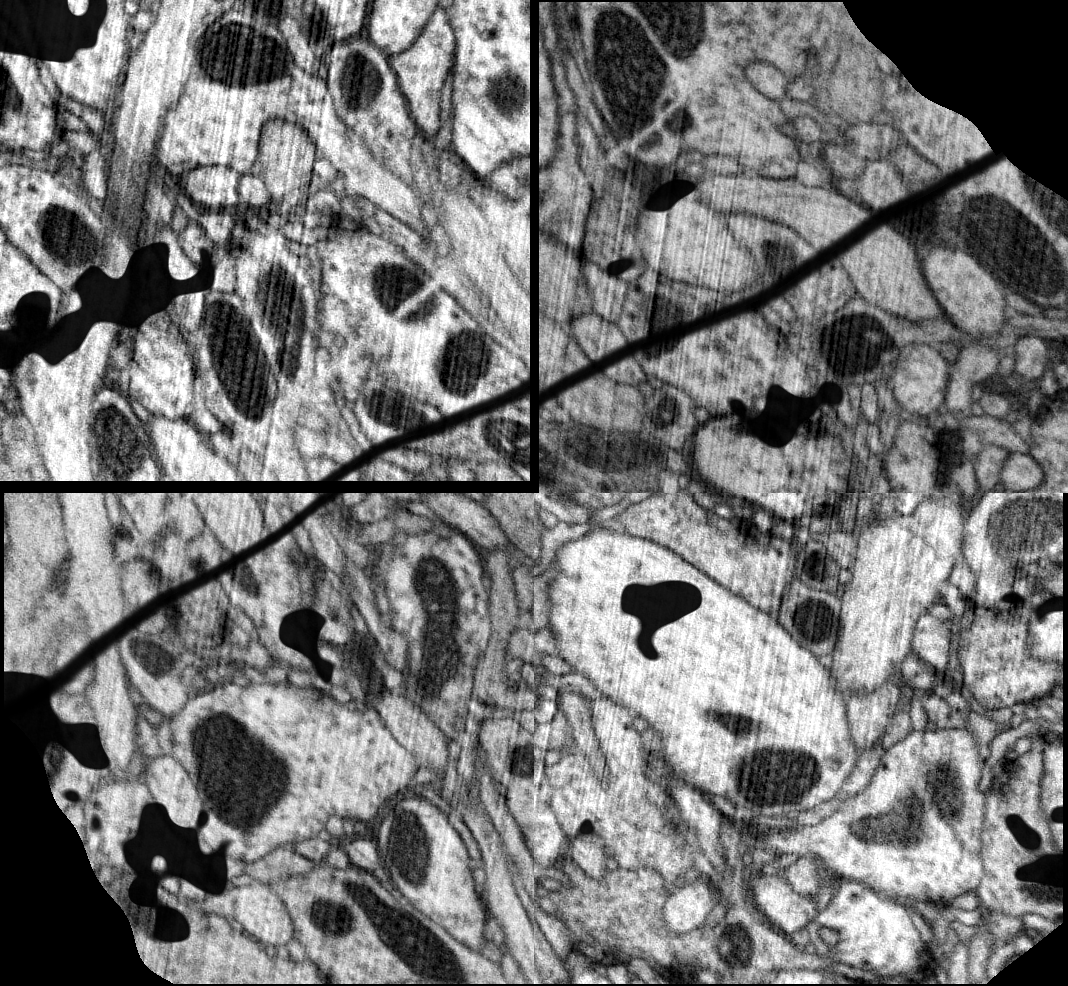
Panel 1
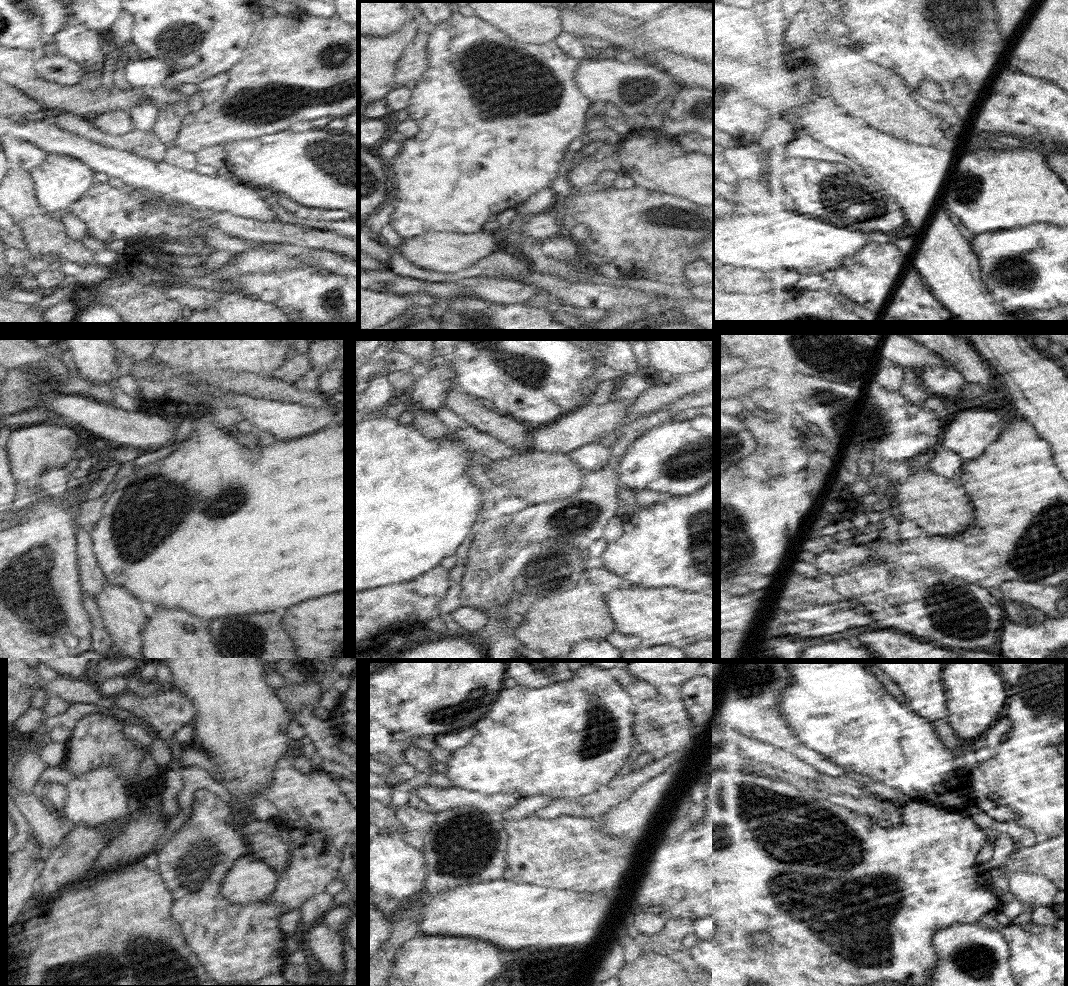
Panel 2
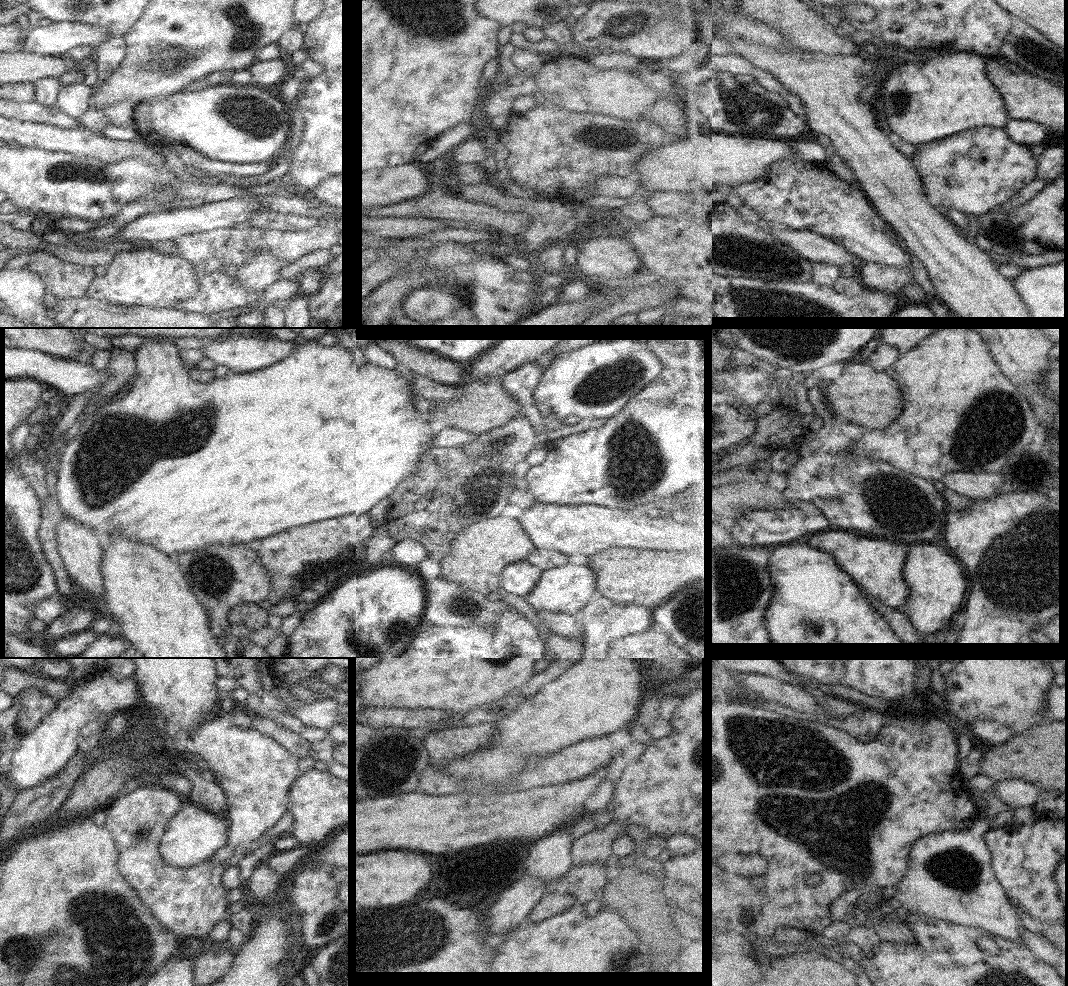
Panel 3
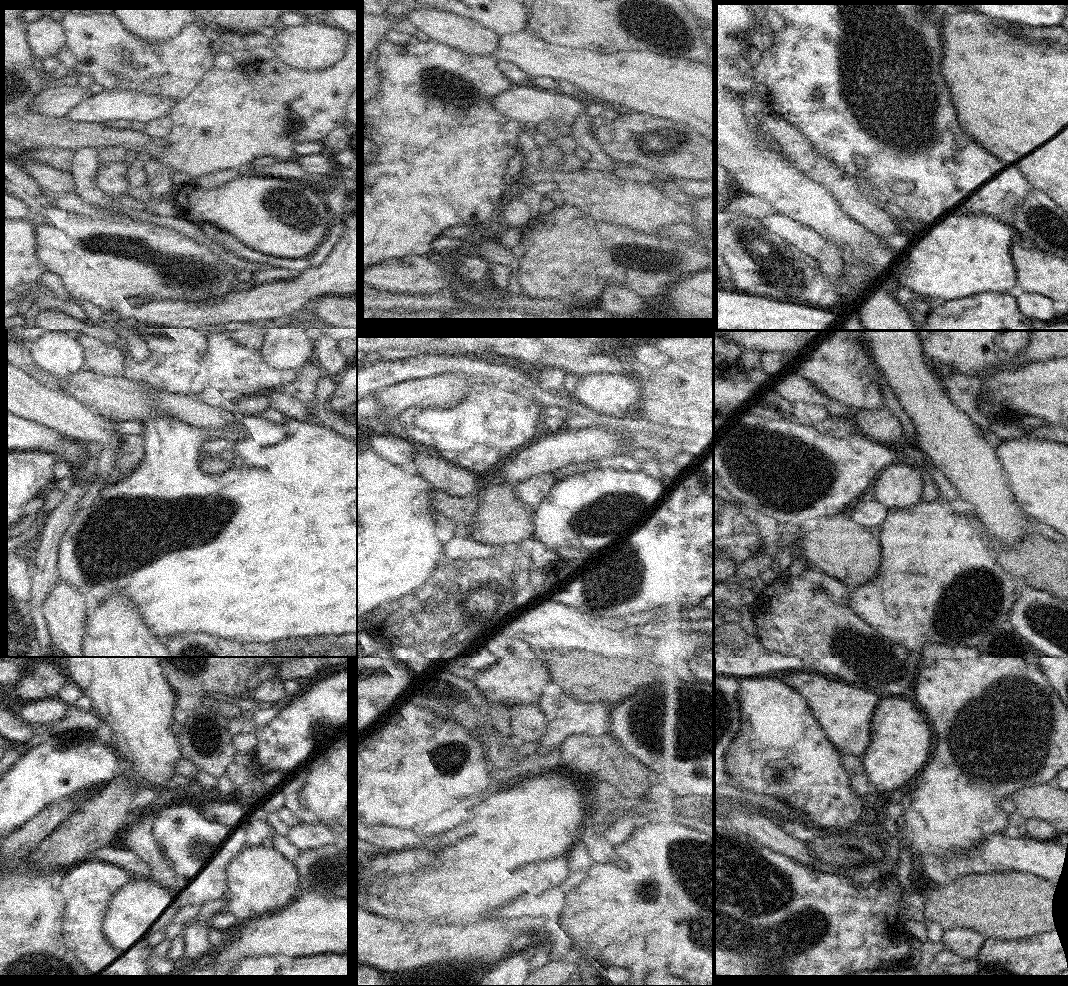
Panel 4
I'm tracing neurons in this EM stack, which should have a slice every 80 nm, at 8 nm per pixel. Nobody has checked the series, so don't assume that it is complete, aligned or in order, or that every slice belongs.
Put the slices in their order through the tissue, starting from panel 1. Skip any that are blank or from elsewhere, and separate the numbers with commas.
1, 2, 3, 4

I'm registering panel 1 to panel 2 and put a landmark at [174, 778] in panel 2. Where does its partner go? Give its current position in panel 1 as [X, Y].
[980, 592]

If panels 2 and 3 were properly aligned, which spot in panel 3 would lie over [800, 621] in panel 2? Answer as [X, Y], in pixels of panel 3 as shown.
[757, 531]

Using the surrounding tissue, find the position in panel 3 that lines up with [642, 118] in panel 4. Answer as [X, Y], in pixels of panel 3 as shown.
[610, 2]

